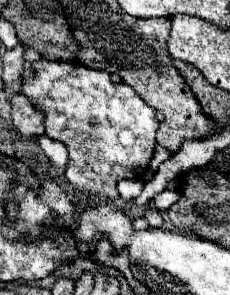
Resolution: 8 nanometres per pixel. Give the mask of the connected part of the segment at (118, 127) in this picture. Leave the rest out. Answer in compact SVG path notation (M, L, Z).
M33 62L35 78L25 80L23 92L45 112L45 134L61 140L69 152L67 182L79 200L119 196L117 182L143 178L155 152L157 112L141 100L125 82L113 82L105 70L85 68L73 62Z

